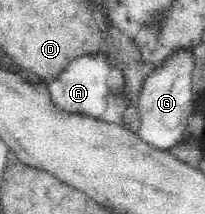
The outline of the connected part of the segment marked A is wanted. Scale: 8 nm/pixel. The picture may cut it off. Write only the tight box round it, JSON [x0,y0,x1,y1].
[48,49,111,119]

